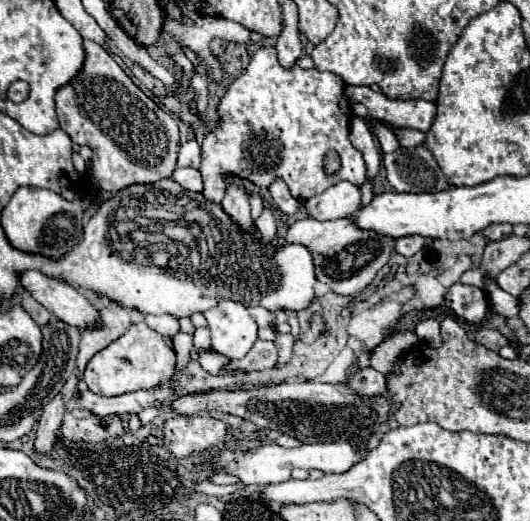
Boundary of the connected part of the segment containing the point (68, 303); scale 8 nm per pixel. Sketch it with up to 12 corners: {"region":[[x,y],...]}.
{"region":[[38,270],[22,286],[58,320],[100,326],[98,310],[74,286]]}

